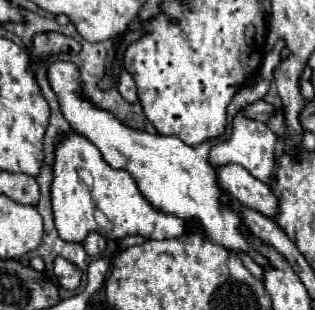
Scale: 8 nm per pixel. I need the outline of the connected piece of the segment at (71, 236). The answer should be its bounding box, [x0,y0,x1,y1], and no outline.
[51,132,187,242]

